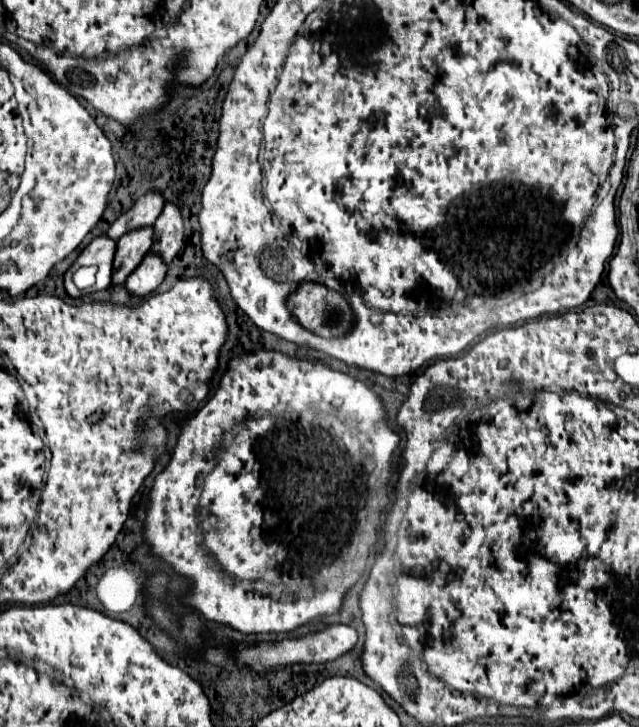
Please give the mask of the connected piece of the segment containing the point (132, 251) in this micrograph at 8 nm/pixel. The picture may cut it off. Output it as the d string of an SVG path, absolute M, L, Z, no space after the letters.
M139 229L139 231L129 231L119 239L115 259L113 259L113 277L111 285L123 285L125 279L139 267L143 257L149 253L153 243L153 229Z

